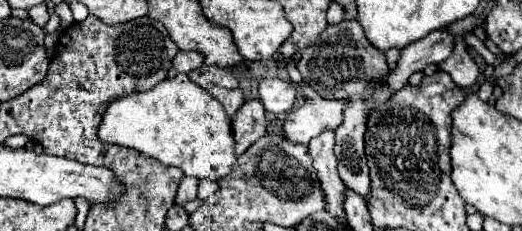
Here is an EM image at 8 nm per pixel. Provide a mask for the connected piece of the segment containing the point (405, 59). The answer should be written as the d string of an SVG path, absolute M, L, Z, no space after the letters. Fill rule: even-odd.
M447 27L435 29L433 33L425 35L423 39L407 45L401 51L399 67L395 71L391 71L387 85L391 89L405 87L411 73L423 71L429 63L439 65L441 61L445 61L445 57L449 57L449 53L453 51L453 45L455 45L455 35Z

